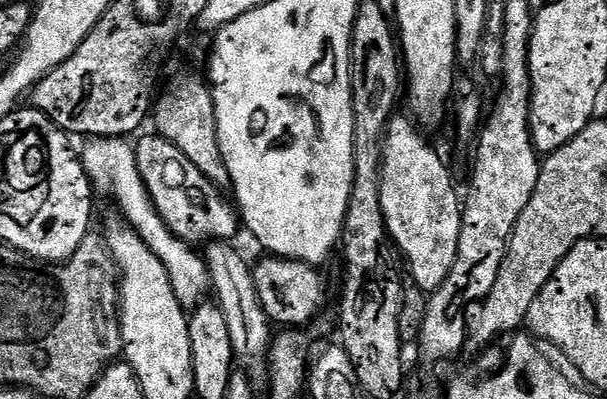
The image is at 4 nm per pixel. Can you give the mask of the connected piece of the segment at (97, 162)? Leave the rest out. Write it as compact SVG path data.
M93 138L89 143L92 144L82 151L82 162L84 172L92 180L93 188L97 192L105 191L106 194L112 195L113 201L120 206L120 211L124 214L123 222L138 232L140 240L151 249L154 257L162 261L179 303L186 309L198 307L211 290L208 267L197 252L196 255L192 252L195 250L189 244L168 232L168 226L164 224L162 217L154 209L150 193L142 181L142 173L138 173L135 146L127 138Z

